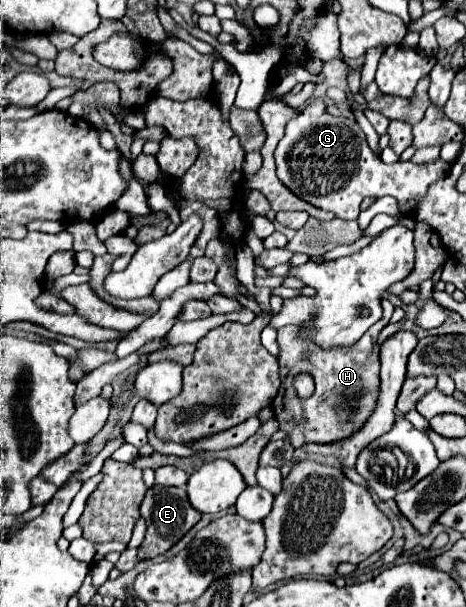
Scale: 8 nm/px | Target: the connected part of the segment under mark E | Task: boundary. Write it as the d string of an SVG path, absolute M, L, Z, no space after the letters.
M155 484L153 488L147 490L145 500L141 504L141 516L147 522L147 536L145 536L143 544L139 546L139 552L137 552L139 560L149 560L149 558L165 554L201 520L201 512L189 504L187 492L183 488L165 488L159 484Z

